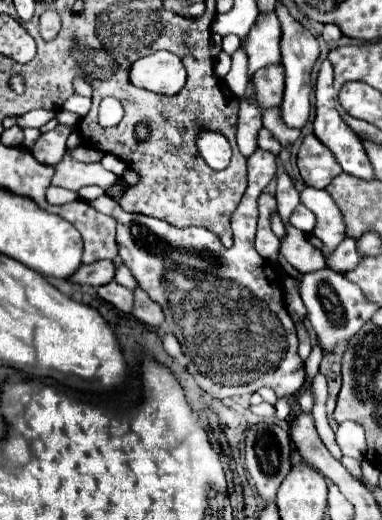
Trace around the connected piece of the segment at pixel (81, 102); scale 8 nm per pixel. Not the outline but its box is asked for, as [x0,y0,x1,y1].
[62,94,90,116]

